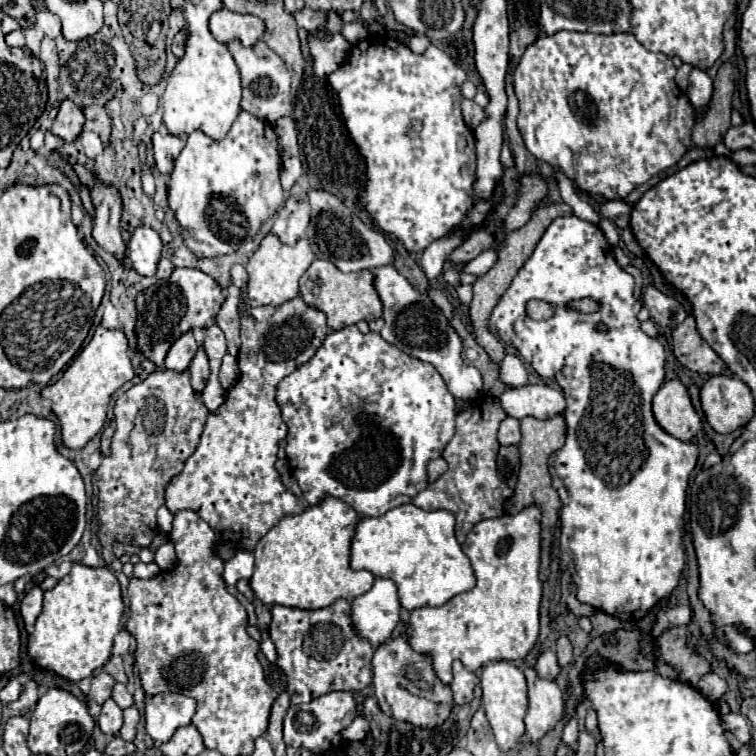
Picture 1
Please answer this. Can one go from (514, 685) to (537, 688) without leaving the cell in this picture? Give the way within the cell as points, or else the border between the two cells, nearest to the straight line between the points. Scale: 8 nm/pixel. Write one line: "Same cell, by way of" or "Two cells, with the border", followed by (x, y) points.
Two cells, with the border (522, 667), (522, 670), (525, 675), (525, 682), (527, 682), (527, 694), (529, 701), (528, 710), (525, 716), (525, 734)

